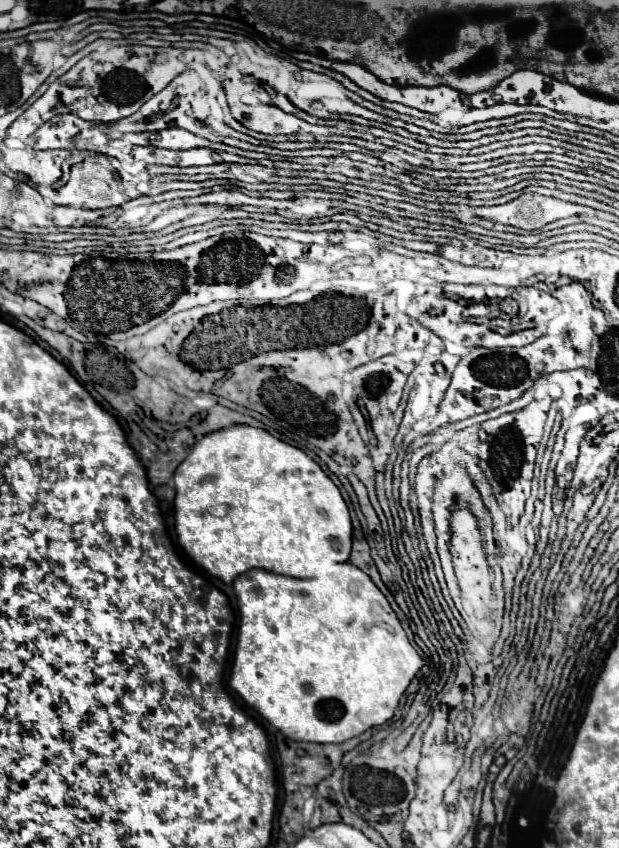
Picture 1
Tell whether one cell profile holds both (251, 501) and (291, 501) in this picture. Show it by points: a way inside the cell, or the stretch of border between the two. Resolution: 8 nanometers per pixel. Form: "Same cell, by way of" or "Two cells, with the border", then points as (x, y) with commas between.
Same cell, by way of (263, 491)

